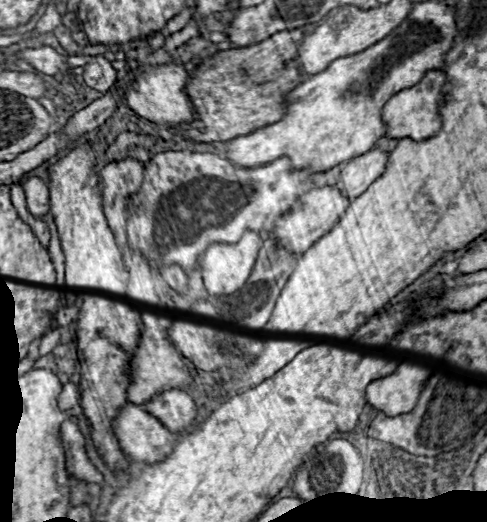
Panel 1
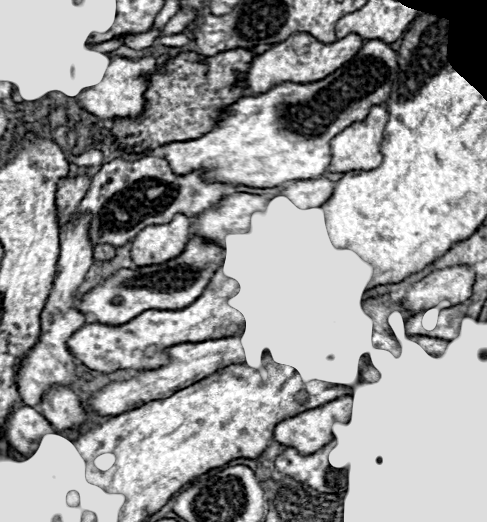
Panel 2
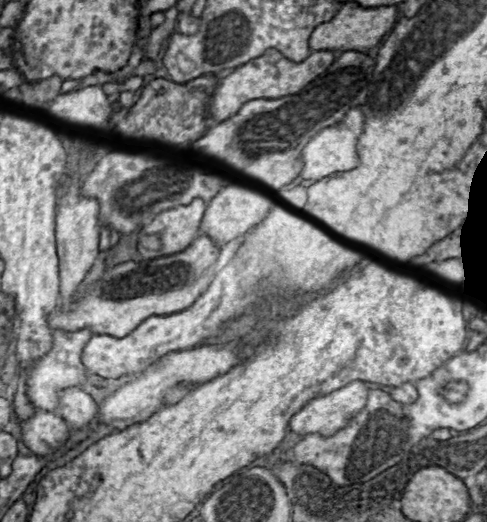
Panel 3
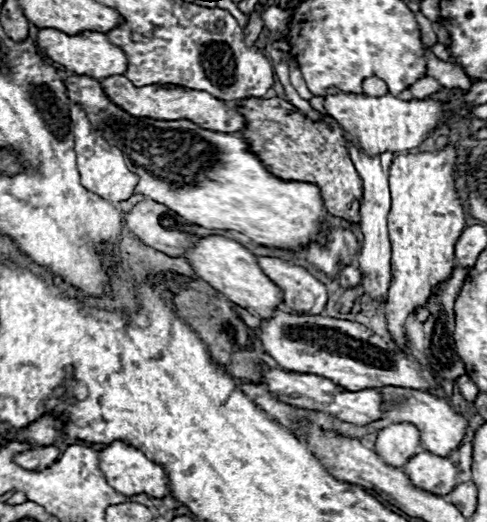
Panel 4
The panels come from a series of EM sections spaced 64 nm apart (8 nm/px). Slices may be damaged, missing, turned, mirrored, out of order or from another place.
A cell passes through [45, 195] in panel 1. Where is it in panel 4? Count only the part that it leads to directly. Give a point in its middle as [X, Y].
[473, 240]

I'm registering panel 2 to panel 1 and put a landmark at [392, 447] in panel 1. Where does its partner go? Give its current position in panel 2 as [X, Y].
[299, 484]

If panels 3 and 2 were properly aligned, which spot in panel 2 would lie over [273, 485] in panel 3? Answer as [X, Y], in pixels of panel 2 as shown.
[251, 487]

